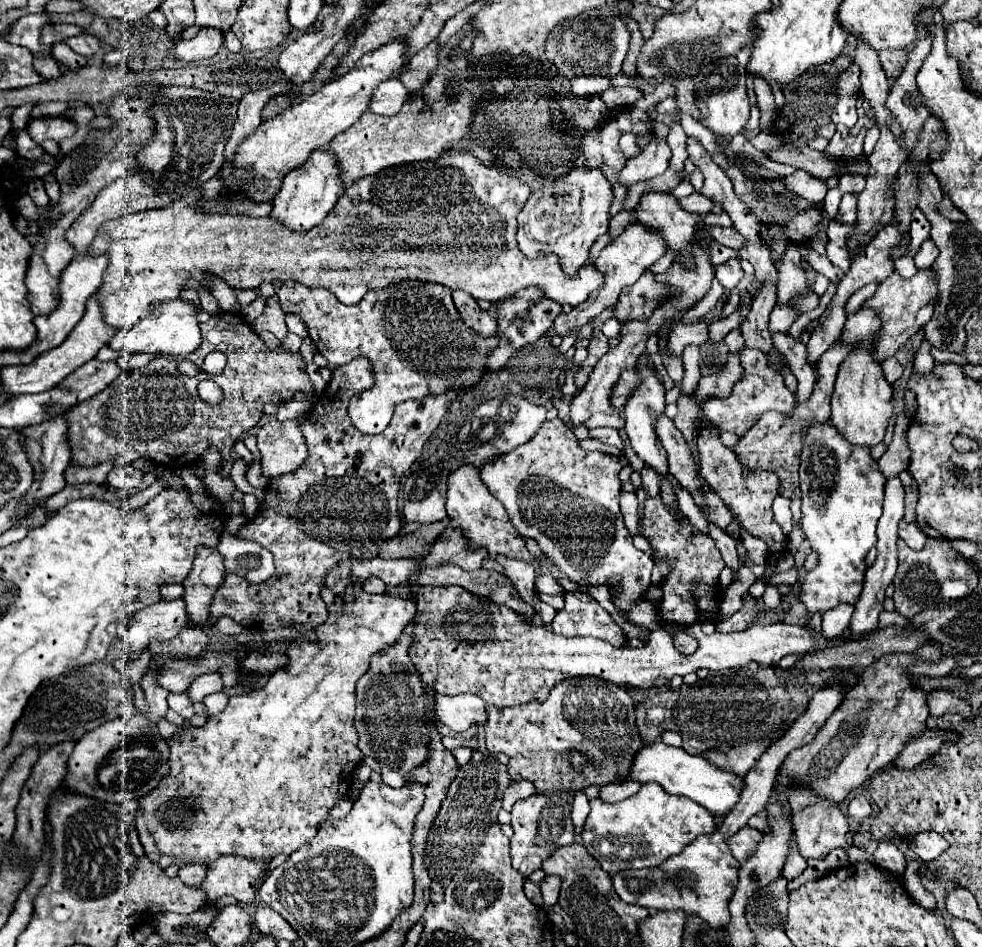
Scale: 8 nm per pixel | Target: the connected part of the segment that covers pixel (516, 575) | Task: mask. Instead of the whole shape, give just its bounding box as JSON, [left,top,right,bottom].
[496,556,542,606]

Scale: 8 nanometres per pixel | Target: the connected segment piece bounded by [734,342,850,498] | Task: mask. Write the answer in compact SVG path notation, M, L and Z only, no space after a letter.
M836 342L830 350L826 350L826 354L822 354L822 358L818 360L818 382L814 386L814 392L810 396L810 400L806 404L796 406L792 416L782 416L782 414L774 414L774 412L766 412L742 438L740 442L734 446L736 458L740 460L742 466L750 468L750 470L770 470L776 472L780 478L780 492L796 498L800 496L800 480L798 480L798 466L800 466L800 450L802 450L802 434L806 432L806 428L810 426L810 418L816 422L826 422L830 416L830 396L832 396L832 388L834 388L834 380L836 380L836 372L838 366L842 364L842 360L846 358L846 354L850 352L850 346Z

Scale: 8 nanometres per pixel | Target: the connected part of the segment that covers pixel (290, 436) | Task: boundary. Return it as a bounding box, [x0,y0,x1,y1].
[258,418,308,480]

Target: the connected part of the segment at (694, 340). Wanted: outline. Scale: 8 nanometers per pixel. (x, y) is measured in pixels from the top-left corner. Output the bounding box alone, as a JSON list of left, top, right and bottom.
[668,322,708,358]

